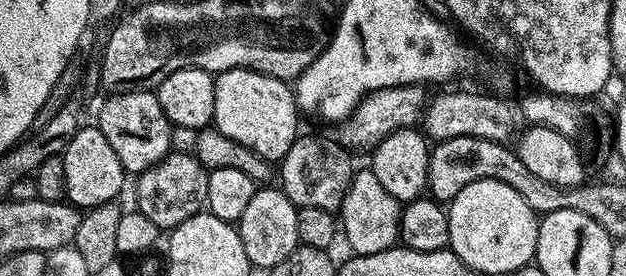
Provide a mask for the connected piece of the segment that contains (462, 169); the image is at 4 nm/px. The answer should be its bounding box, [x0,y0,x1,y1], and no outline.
[429,135,561,214]

